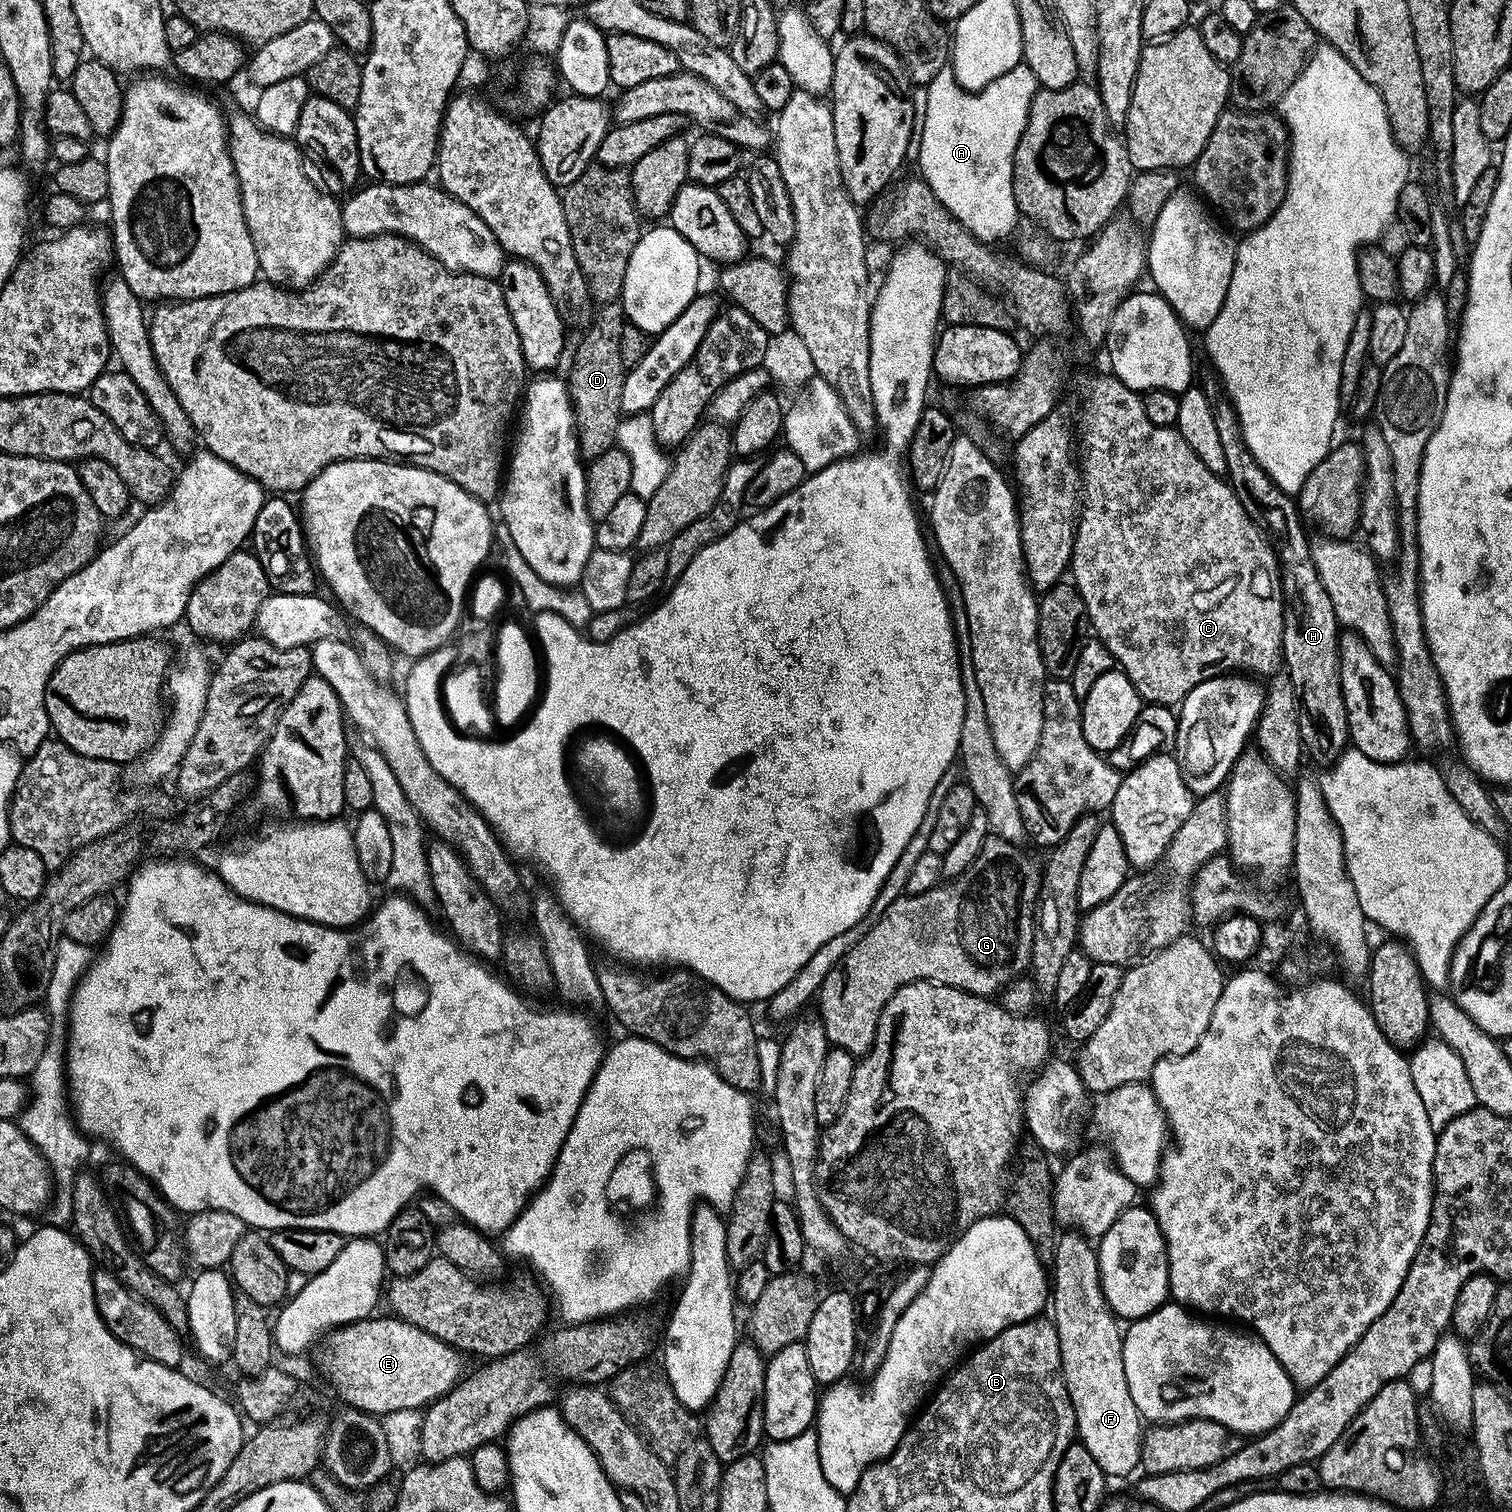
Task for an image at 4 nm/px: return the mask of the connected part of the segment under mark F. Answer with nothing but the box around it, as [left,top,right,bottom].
[1050,1232,1142,1478]

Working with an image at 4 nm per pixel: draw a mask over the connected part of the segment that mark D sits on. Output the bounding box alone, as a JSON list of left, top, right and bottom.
[566,303,626,458]

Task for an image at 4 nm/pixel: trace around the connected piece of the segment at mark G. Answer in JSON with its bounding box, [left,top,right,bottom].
[818,834,1042,1058]

